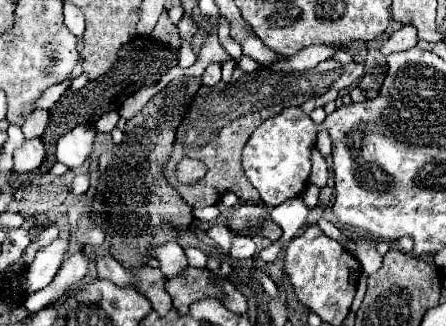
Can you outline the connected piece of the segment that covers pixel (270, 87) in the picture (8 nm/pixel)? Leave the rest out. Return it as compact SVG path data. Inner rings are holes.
M334 59L322 61L318 67L308 71L274 71L270 67L258 67L254 73L246 73L240 67L234 69L230 83L218 81L214 87L202 85L192 99L184 121L176 127L176 145L170 153L170 159L164 165L164 179L182 195L182 199L190 207L208 207L216 205L222 195L236 193L242 201L254 203L260 201L258 191L254 185L242 175L240 165L240 153L242 145L250 139L254 129L262 125L266 119L278 115L278 111L284 111L286 107L300 107L308 99L322 95L326 89L348 89L352 83L356 83L362 75L360 63L342 65ZM184 157L200 159L208 167L208 175L194 183L194 185L182 185L172 177L172 171L176 163Z

